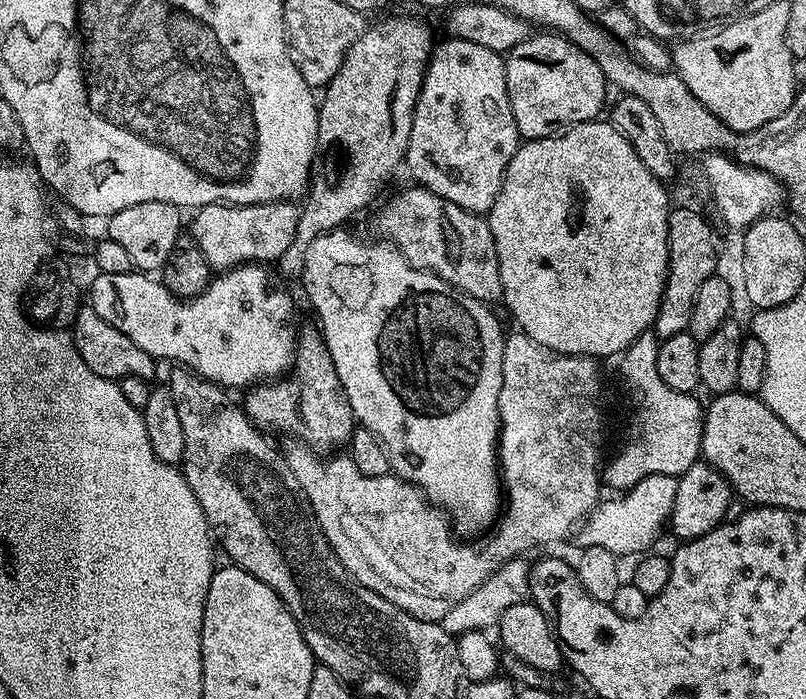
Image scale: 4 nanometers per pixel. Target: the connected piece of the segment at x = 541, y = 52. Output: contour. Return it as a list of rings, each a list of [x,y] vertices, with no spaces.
[[[533,34],[504,56],[506,90],[514,122],[524,140],[554,136],[575,124],[597,119],[604,108],[606,81],[598,62],[559,34]]]

